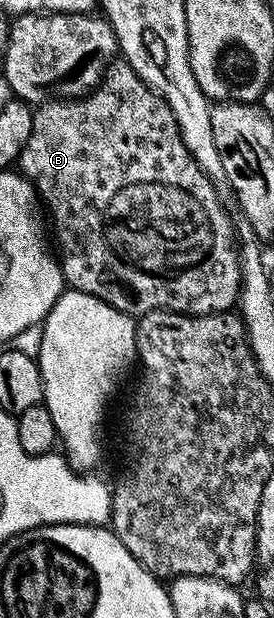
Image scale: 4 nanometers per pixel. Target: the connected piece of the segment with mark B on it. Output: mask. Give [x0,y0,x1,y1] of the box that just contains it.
[17,61,241,317]

